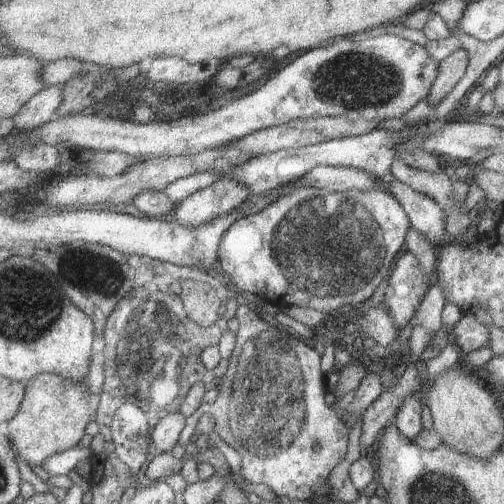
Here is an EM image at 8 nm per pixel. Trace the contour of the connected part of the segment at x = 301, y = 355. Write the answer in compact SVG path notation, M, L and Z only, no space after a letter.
M239 305L235 311L235 316L238 320L235 346L231 351L231 356L228 358L226 372L221 377L221 387L218 390L218 396L213 402L202 402L191 416L185 418L183 430L181 430L178 436L178 443L181 446L186 446L186 444L190 442L189 437L195 431L197 419L202 414L211 414L211 418L215 421L215 434L218 434L219 438L231 446L239 456L239 462L241 462L240 476L244 482L263 483L263 486L267 486L267 490L271 490L271 494L276 494L277 498L286 496L288 499L297 498L299 500L309 500L311 493L315 491L322 493L325 491L325 480L328 478L331 469L345 458L348 443L348 428L340 418L337 418L335 410L323 402L323 396L325 396L327 391L325 380L323 380L324 372L320 367L320 355L314 349L311 349L299 341L299 339L295 338L295 335L291 335L289 330L284 331L277 329L277 327L257 317L251 305Z

